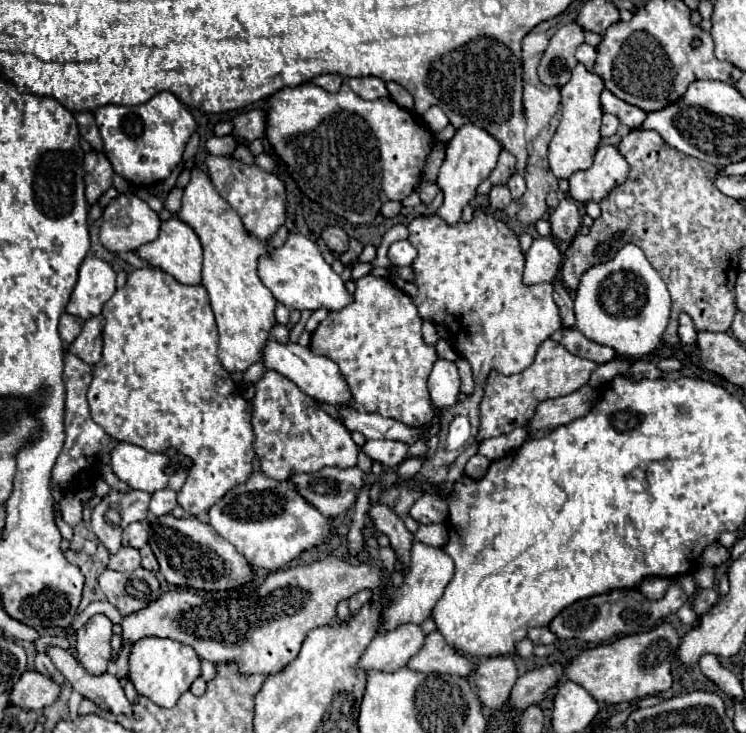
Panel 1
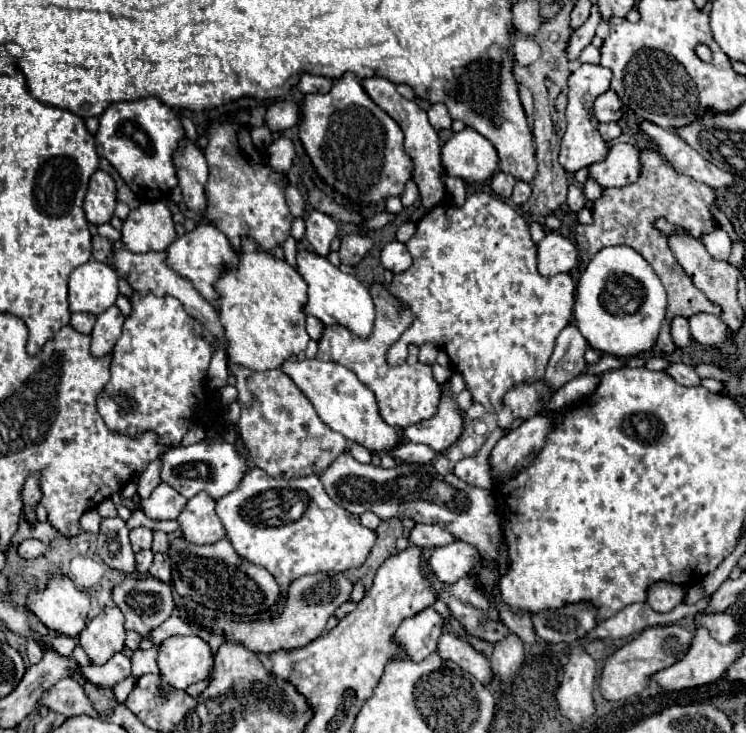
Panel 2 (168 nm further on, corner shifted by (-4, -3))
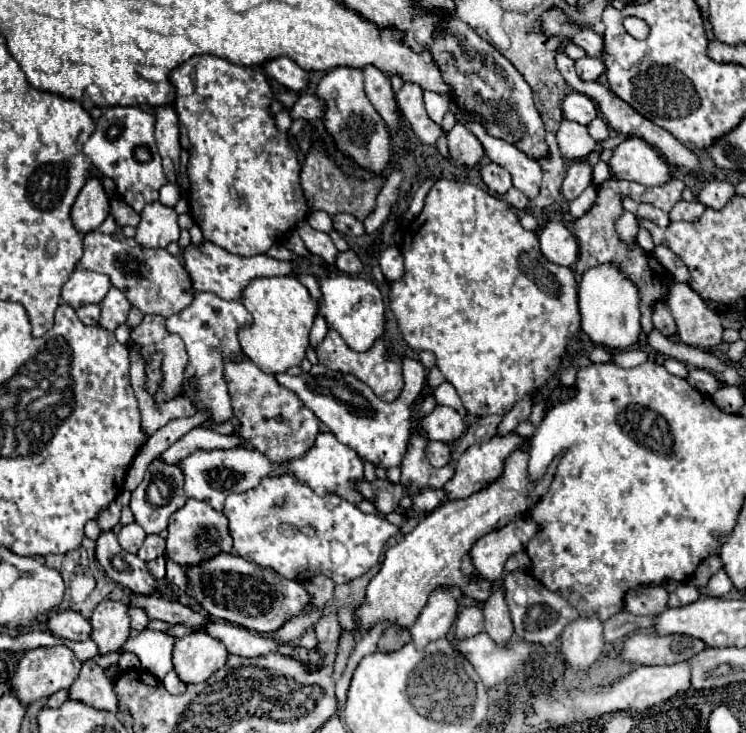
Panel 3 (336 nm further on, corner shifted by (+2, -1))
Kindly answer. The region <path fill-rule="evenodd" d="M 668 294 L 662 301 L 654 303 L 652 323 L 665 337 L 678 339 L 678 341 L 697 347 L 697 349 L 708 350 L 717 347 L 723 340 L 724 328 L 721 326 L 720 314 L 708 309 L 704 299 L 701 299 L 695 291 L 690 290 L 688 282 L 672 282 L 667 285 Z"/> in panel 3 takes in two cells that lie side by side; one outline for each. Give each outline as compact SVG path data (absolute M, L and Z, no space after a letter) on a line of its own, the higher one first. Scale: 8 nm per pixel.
M673 281L667 288L665 300L675 319L678 341L708 351L722 343L720 314L708 309L704 299L690 290L688 282Z
M665 299L654 303L652 323L654 329L657 329L657 331L659 331L662 335L675 339L677 334L677 326L675 324L673 314L669 311L669 306L667 306Z

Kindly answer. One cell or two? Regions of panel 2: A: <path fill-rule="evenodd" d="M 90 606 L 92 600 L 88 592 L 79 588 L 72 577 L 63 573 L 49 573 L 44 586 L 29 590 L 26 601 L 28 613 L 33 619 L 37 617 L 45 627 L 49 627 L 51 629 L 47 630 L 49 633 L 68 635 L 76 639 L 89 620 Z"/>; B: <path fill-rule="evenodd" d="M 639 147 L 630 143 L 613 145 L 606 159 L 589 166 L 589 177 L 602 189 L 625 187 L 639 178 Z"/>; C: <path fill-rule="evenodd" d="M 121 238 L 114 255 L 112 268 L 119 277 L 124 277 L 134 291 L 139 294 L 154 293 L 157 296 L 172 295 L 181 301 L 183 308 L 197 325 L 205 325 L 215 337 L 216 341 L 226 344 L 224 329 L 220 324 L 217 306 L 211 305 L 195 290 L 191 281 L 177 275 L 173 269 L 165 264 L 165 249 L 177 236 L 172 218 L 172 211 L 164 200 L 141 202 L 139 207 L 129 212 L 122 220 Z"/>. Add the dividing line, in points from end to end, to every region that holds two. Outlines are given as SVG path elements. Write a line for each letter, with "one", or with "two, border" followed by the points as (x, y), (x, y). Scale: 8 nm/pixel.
A: one
B: one
C: two, border (118, 246), (138, 253), (148, 251), (163, 252)

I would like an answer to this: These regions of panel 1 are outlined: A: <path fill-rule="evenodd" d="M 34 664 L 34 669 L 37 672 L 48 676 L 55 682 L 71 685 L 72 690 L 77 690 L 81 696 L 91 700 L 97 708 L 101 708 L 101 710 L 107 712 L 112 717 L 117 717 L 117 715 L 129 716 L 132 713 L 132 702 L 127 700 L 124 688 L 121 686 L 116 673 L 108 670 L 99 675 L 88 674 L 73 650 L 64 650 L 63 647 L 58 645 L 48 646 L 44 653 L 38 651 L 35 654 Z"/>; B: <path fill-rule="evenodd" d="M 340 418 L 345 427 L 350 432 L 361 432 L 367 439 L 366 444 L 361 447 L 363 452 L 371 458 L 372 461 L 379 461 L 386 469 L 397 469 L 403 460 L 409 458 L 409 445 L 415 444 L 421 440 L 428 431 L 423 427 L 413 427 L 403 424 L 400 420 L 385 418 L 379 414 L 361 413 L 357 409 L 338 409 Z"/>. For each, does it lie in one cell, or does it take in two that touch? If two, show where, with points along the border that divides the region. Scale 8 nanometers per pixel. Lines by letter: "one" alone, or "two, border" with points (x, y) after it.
A: two, border (43, 653), (50, 659), (66, 683)
B: two, border (367, 439), (394, 439), (404, 441), (408, 445)

